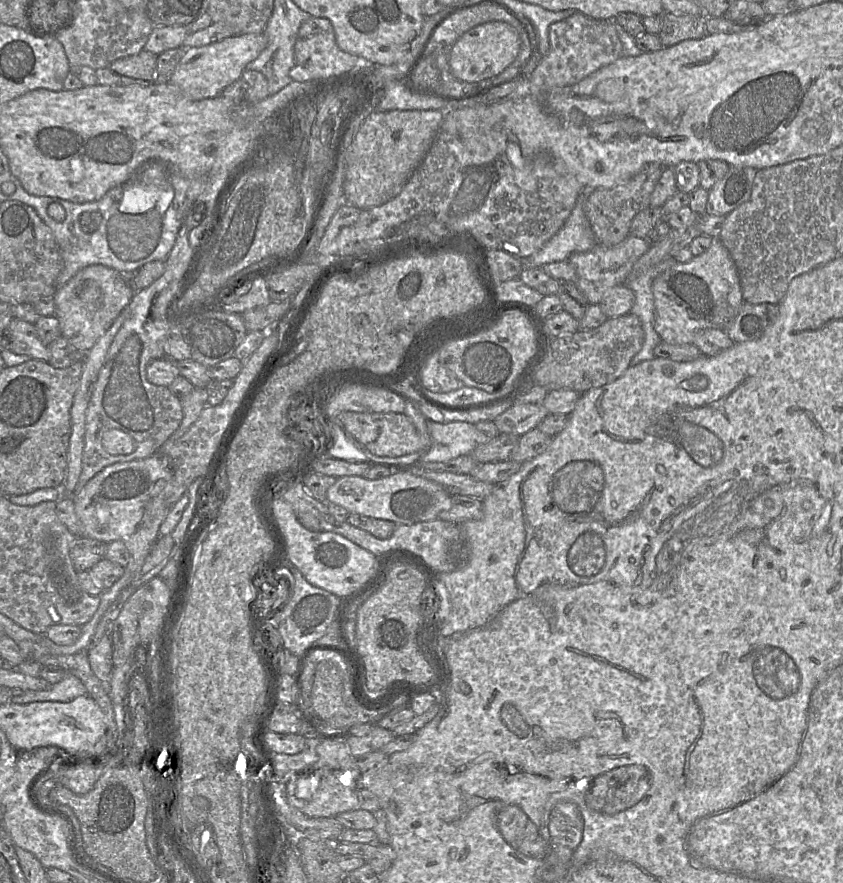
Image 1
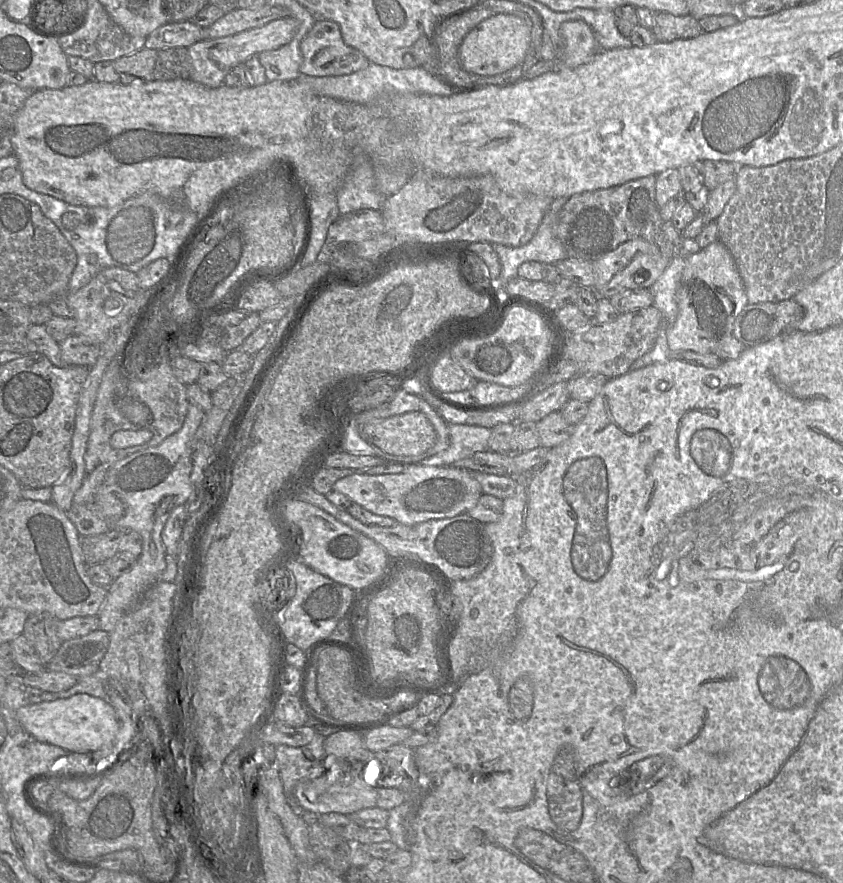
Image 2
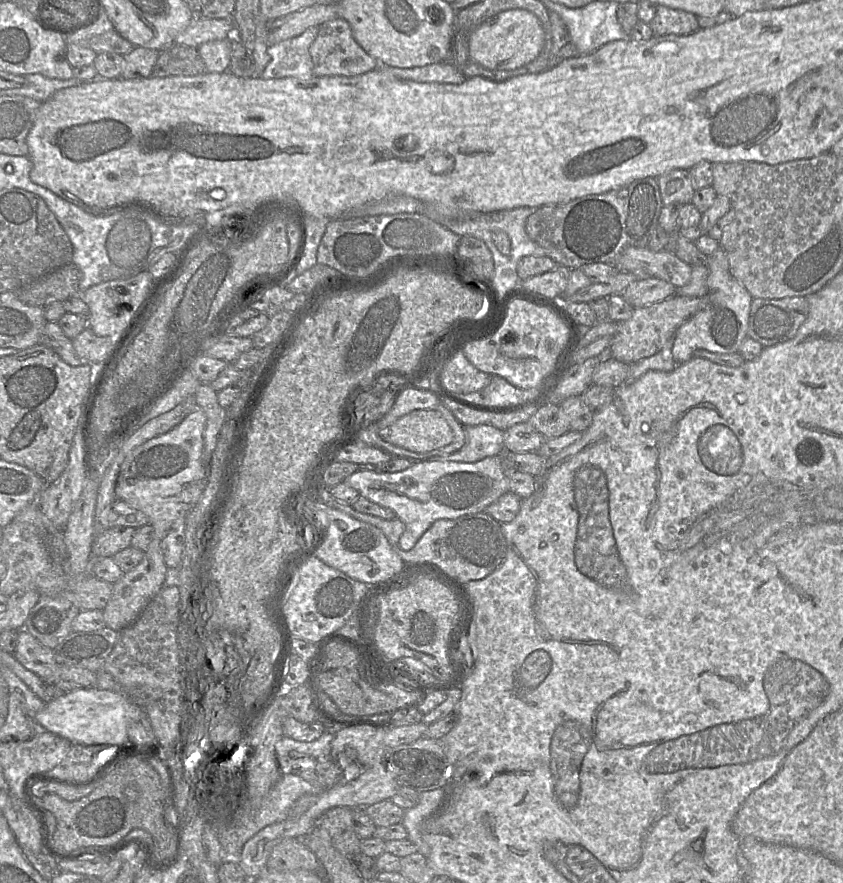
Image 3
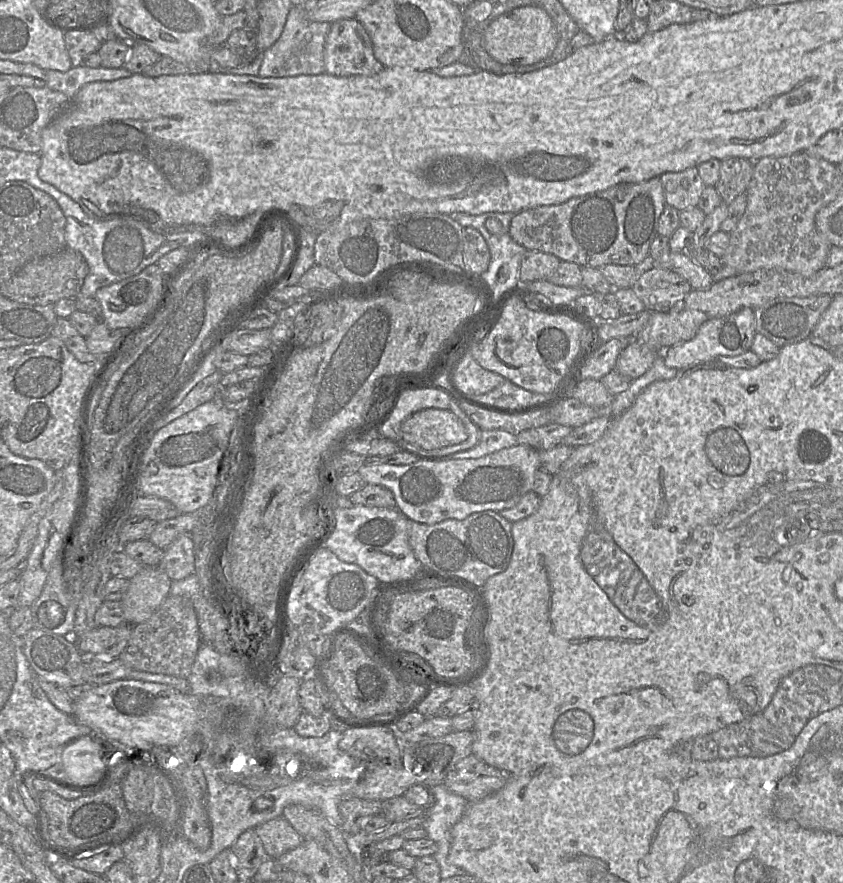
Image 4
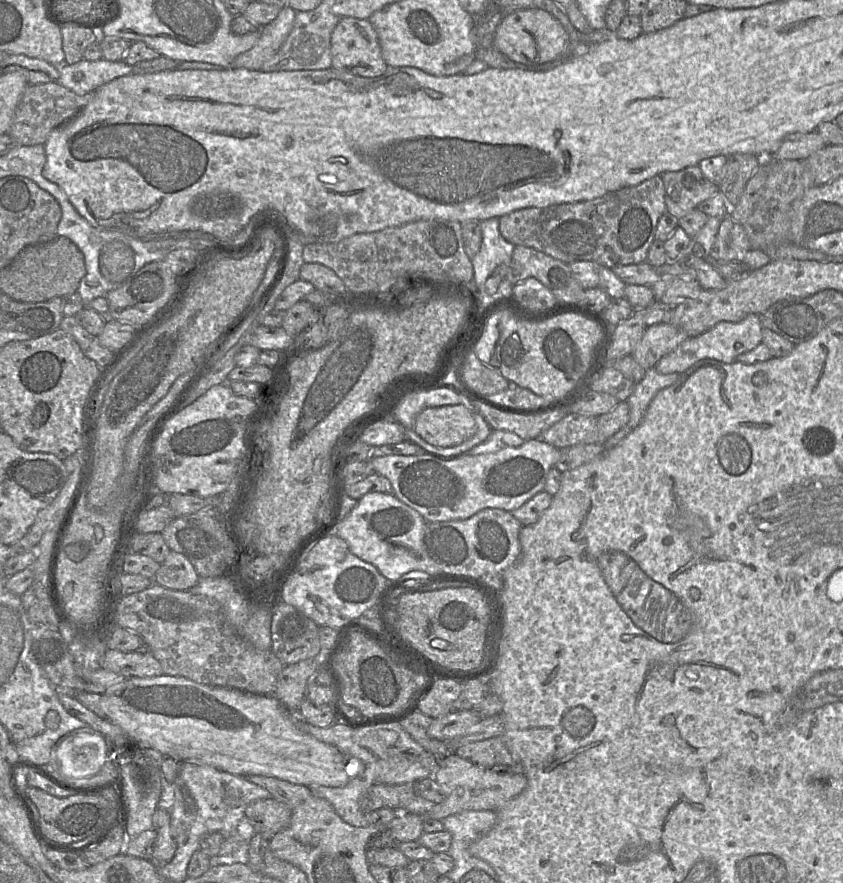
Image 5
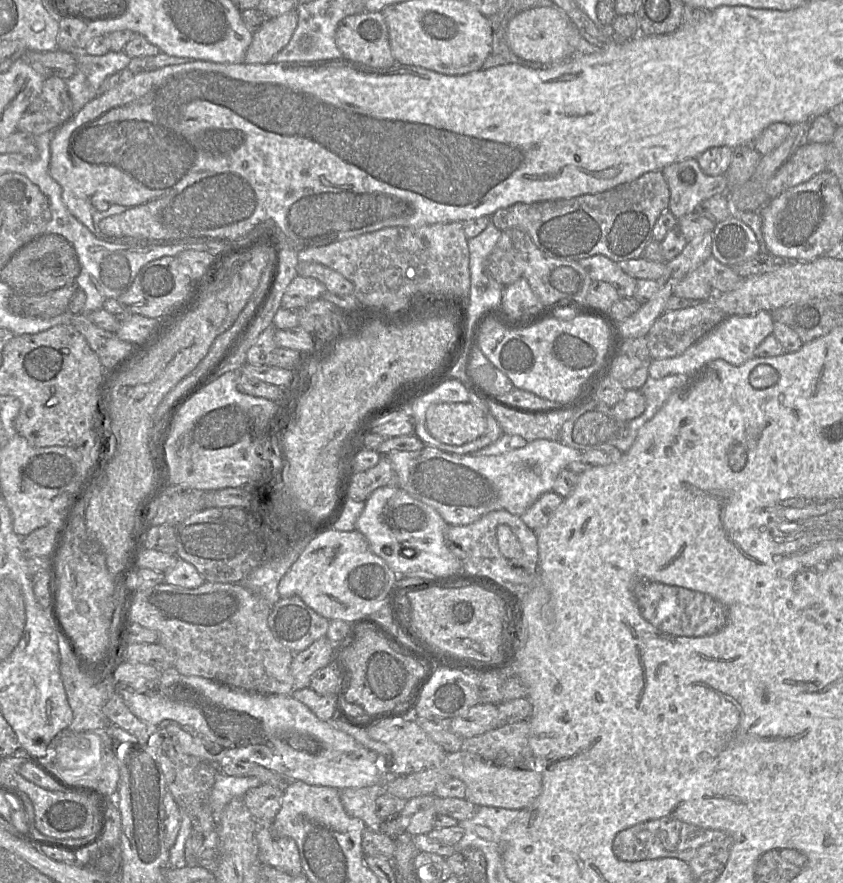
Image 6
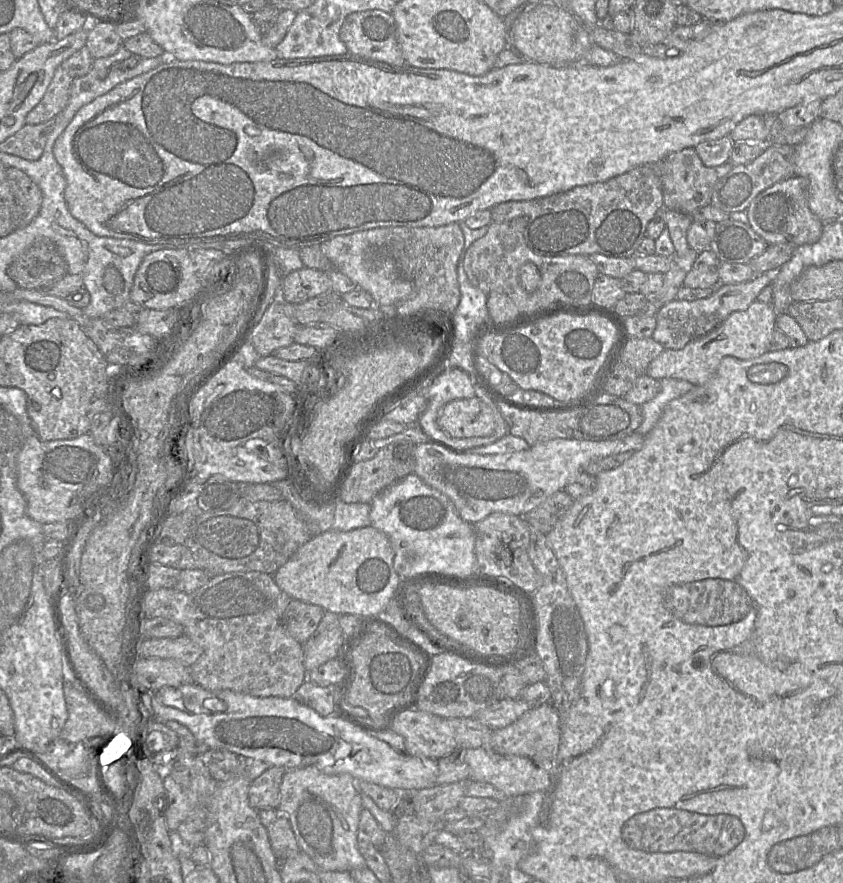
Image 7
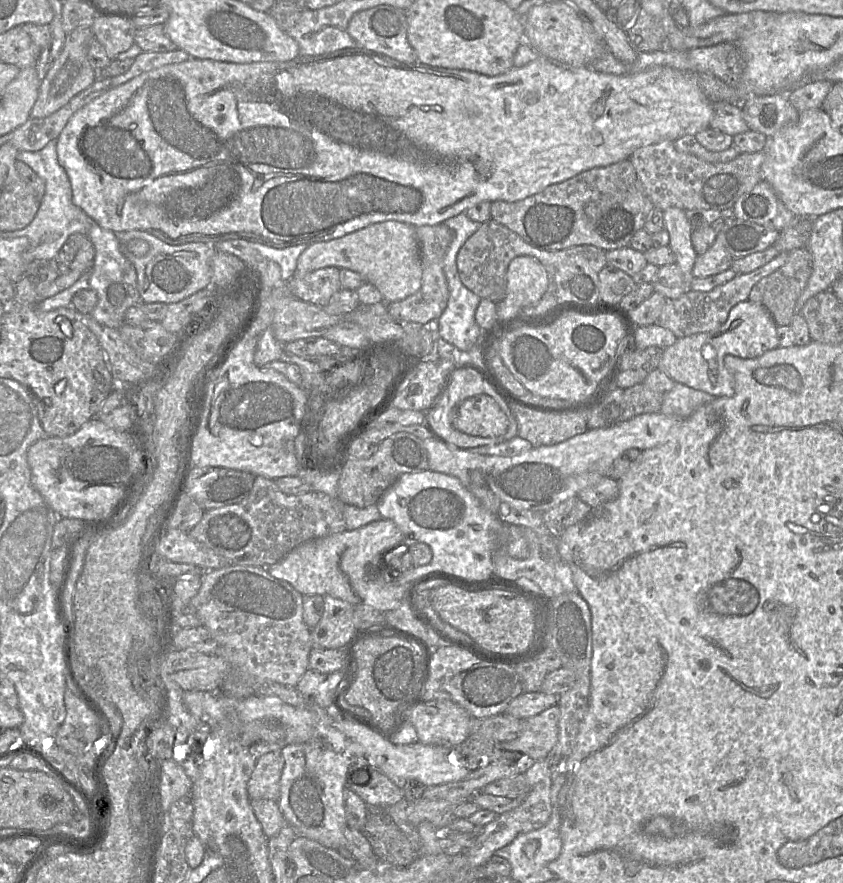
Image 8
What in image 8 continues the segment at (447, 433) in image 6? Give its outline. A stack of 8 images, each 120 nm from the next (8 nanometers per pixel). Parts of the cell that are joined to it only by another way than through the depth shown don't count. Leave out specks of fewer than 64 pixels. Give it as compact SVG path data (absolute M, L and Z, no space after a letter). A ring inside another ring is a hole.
M483 393L456 405L450 414L452 426L465 434L484 438L504 435L508 418L500 405Z

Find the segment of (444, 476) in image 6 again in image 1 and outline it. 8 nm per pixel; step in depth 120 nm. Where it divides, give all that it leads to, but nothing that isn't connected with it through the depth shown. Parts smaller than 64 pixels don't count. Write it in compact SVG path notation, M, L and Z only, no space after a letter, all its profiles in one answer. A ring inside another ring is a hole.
M397 471L397 473L385 478L369 480L362 476L343 476L326 492L326 500L330 503L345 508L350 514L392 521L398 525L413 525L418 522L432 521L438 518L438 514L451 507L451 495L438 483L416 476L409 471Z

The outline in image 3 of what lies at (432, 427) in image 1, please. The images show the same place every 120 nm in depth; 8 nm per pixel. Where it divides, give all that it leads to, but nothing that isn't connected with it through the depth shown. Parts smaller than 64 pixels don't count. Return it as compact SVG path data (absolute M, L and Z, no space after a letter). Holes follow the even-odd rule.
M463 425L461 428L465 430L465 444L459 451L448 455L433 456L423 461L473 463L505 452L505 431L490 425Z

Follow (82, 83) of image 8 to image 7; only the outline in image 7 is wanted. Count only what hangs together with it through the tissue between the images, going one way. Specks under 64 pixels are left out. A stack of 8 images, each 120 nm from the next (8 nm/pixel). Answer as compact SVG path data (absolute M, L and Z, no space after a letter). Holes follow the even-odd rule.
M59 66L40 102L27 114L25 124L40 124L53 119L66 106L73 78Z

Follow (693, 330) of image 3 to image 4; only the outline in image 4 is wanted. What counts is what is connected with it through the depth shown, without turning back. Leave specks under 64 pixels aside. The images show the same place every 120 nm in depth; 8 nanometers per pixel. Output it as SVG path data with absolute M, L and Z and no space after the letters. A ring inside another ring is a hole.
M743 308L729 316L713 318L704 322L694 338L664 350L664 362L669 368L682 370L710 360L718 360L717 358L720 356L740 355L751 350L755 334L754 309Z

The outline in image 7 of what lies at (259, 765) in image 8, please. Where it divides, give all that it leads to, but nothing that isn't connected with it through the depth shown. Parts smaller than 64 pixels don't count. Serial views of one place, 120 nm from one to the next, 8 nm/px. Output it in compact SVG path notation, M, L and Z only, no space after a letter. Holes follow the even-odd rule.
M272 766L251 782L248 797L254 809L278 809L280 785L285 772L282 767Z

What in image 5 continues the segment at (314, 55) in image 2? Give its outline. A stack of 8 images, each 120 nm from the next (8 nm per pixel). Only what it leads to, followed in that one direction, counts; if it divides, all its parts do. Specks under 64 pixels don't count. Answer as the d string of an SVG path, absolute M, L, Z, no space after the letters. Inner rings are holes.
M342 17L331 35L332 67L361 77L377 77L385 73L387 64L383 59L377 33L369 19Z

